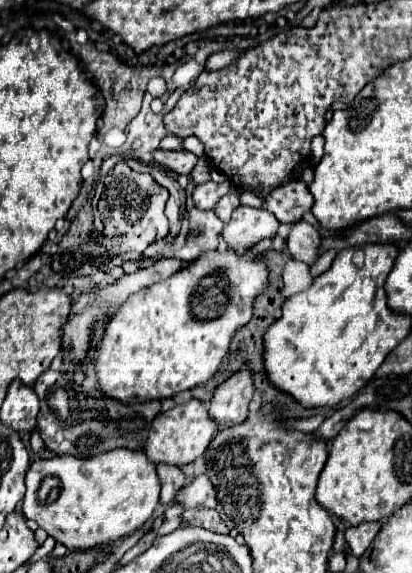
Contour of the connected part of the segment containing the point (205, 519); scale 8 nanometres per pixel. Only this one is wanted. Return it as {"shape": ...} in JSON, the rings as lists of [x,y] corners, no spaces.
{"shape":[[[187,509],[183,513],[183,525],[199,525],[209,531],[223,533],[223,535],[229,533],[229,527],[221,521],[221,517],[215,509]]]}

